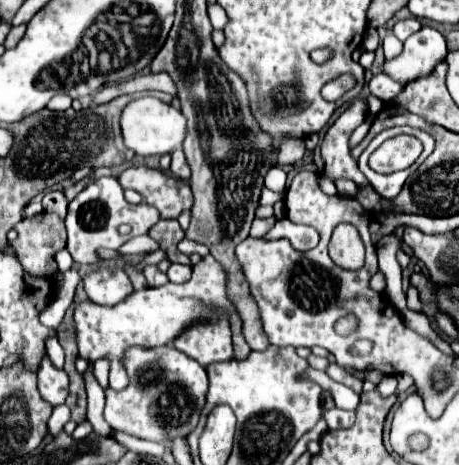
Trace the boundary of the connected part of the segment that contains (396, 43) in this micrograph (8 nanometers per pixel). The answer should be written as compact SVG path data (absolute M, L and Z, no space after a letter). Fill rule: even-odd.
M389 33L389 35L383 39L383 49L385 49L385 59L393 59L393 57L397 57L397 55L401 53L403 43L401 43L393 33Z

